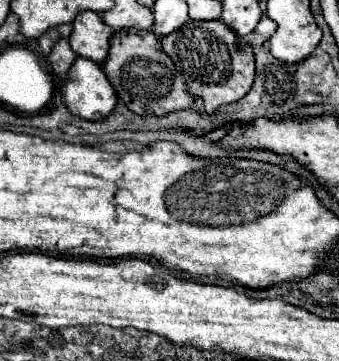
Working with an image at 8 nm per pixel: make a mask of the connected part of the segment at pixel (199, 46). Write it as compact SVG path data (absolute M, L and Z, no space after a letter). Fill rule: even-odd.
M188 20L182 28L164 36L162 46L184 76L188 92L204 100L204 110L208 114L216 112L222 104L244 98L252 88L254 52L242 50L238 36L222 20Z

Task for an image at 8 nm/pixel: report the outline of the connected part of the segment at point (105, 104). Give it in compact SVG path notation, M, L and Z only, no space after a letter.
M76 58L66 82L60 88L66 108L84 120L102 120L116 106L116 92L104 76L100 64L88 58Z

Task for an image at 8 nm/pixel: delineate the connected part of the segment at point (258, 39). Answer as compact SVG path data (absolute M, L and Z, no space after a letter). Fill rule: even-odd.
M266 14L262 16L262 20L260 20L260 24L244 38L248 44L252 44L252 46L258 46L258 44L264 44L272 34L274 34L274 30L276 30L276 22L274 20L270 20Z

